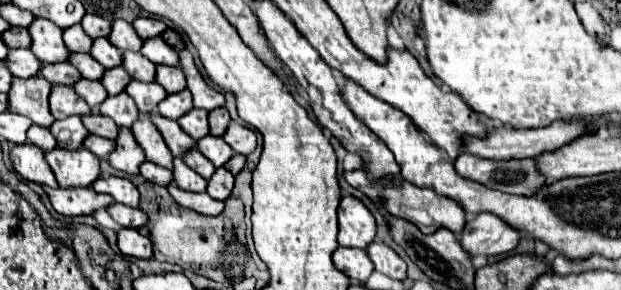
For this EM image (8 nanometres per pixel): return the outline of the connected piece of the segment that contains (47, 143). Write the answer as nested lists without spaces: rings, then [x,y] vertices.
[[[32,125],[32,127],[28,129],[28,141],[34,143],[36,147],[44,149],[44,151],[50,151],[50,149],[54,149],[54,147],[58,145],[56,139],[52,137],[52,133],[50,133],[48,129],[40,127],[40,125]]]

